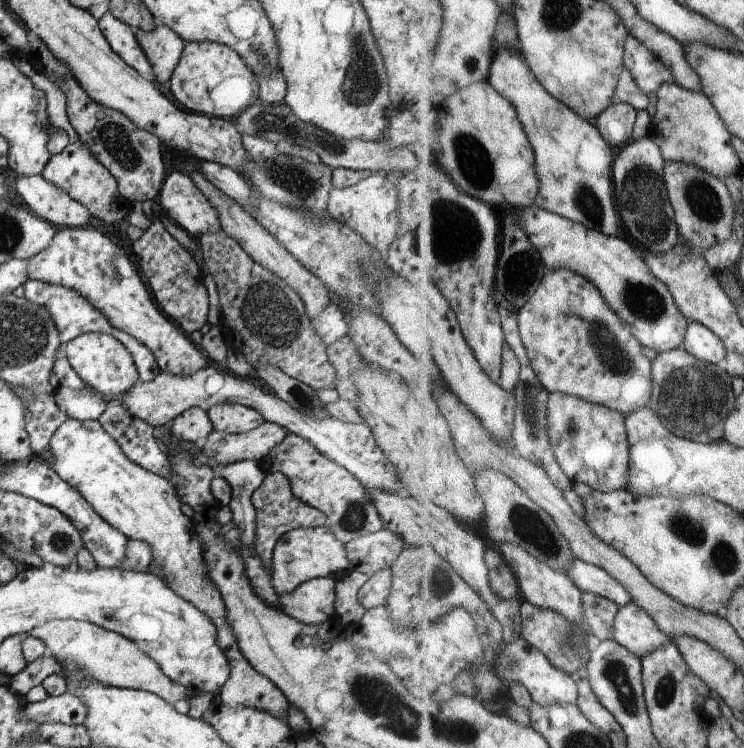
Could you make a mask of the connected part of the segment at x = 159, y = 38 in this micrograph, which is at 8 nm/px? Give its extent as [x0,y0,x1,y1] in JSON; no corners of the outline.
[135,24,185,82]

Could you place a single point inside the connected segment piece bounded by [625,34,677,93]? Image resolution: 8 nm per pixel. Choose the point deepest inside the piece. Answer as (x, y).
(651, 71)

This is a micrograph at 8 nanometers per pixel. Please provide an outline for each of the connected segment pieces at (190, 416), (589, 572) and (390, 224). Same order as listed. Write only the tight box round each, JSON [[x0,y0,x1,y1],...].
[[169,407,214,444],[569,558,634,607],[327,174,399,253]]

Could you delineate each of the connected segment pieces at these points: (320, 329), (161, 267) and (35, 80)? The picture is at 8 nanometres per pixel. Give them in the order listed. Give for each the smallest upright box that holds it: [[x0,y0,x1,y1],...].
[[312,300,348,345],[132,221,208,336],[12,53,79,144]]

